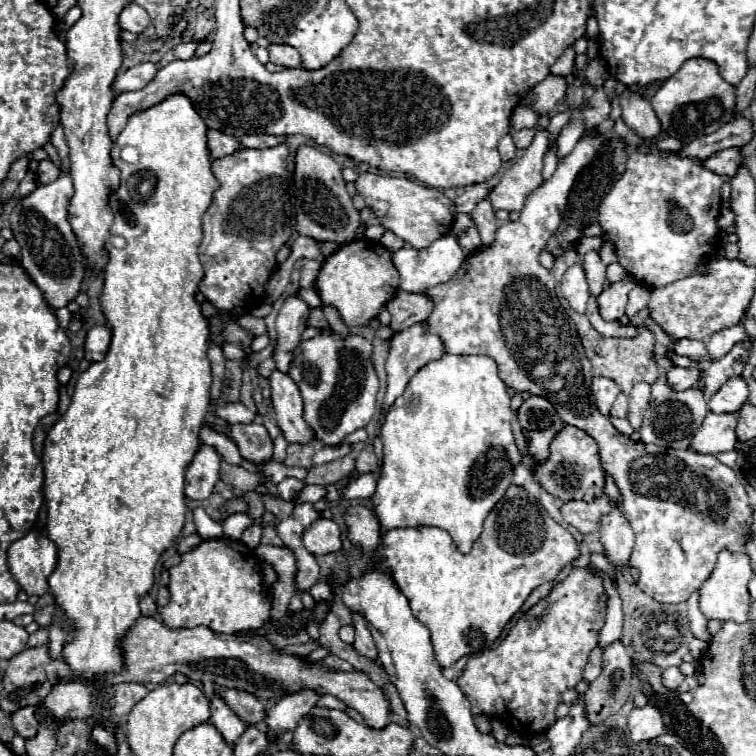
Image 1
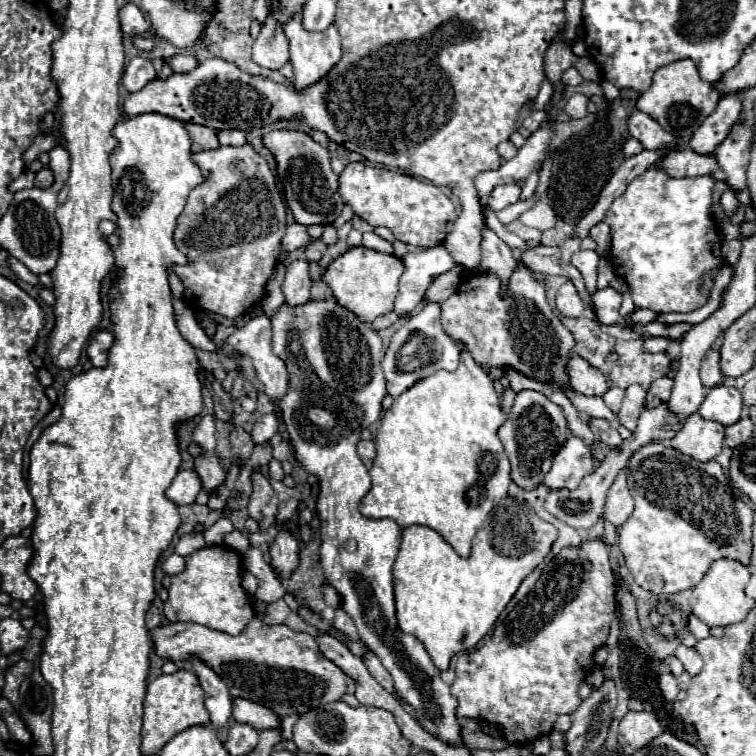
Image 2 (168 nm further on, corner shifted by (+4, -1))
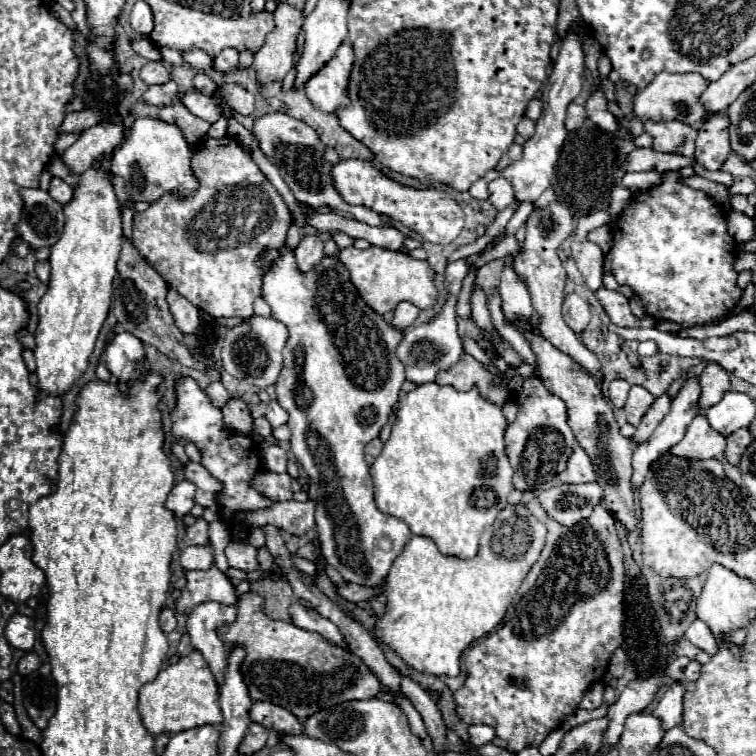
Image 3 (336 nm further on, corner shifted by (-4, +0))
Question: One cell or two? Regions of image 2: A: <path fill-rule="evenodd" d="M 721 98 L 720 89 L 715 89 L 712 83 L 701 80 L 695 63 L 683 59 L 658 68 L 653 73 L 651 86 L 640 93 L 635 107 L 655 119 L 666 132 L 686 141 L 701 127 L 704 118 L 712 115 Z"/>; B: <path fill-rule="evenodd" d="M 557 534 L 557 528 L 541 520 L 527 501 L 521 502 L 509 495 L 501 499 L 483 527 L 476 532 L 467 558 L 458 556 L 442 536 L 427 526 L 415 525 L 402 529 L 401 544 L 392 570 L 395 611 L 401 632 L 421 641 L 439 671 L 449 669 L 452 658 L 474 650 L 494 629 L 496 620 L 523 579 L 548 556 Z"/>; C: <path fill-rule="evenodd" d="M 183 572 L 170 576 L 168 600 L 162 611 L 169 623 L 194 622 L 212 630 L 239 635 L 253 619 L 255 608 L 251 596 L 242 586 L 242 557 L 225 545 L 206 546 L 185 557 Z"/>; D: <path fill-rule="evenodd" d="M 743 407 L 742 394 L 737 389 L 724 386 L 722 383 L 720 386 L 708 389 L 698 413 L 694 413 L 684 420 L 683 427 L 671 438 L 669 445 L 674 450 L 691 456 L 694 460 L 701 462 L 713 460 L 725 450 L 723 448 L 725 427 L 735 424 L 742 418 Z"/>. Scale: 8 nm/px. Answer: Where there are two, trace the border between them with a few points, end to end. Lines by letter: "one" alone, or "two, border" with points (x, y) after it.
A: one
B: one
C: one
D: two, border (697, 413), (706, 419), (717, 421), (724, 427)

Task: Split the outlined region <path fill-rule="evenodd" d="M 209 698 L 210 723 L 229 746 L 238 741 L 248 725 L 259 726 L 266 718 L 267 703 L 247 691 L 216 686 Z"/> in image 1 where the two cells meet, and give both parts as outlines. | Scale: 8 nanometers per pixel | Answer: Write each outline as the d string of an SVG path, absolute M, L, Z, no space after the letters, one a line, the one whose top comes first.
M213 687L212 693L224 699L225 704L245 724L259 726L266 718L267 703L261 702L255 695L233 688Z
M211 693L210 698L210 723L217 728L229 746L234 745L239 737L245 733L248 724L237 717L235 713L220 699L217 694Z

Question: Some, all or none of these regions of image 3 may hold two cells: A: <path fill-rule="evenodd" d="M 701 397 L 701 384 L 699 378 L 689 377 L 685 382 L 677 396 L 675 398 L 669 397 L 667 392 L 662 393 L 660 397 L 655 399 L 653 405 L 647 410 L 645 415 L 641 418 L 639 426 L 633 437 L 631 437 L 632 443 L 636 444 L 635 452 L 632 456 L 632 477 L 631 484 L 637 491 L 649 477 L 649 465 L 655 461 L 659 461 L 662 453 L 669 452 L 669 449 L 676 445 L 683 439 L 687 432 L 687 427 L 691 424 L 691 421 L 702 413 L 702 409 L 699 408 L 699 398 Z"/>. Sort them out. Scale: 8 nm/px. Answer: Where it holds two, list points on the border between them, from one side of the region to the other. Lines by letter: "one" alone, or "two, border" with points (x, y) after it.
A: two, border (672, 398), (668, 411), (658, 425), (647, 438), (636, 444)

